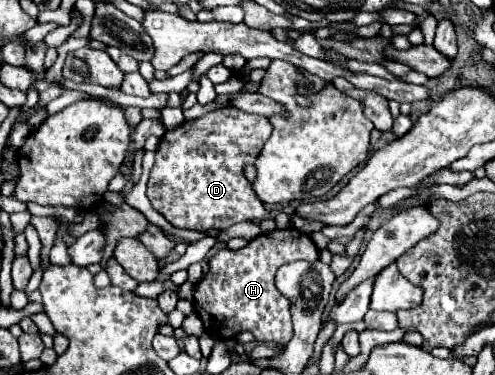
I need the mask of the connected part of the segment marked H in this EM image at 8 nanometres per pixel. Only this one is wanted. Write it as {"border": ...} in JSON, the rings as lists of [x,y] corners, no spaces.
{"border":[[[275,229],[269,233],[261,233],[259,237],[251,239],[243,249],[231,251],[223,247],[209,259],[209,271],[195,283],[193,287],[193,307],[195,313],[201,317],[205,333],[209,333],[215,339],[235,339],[243,331],[251,331],[257,341],[269,341],[269,343],[279,343],[285,345],[293,337],[293,327],[291,327],[291,313],[289,313],[289,299],[281,295],[275,287],[275,273],[279,265],[291,263],[291,261],[309,261],[315,263],[319,261],[319,249],[313,243],[313,239],[297,229]]]}

